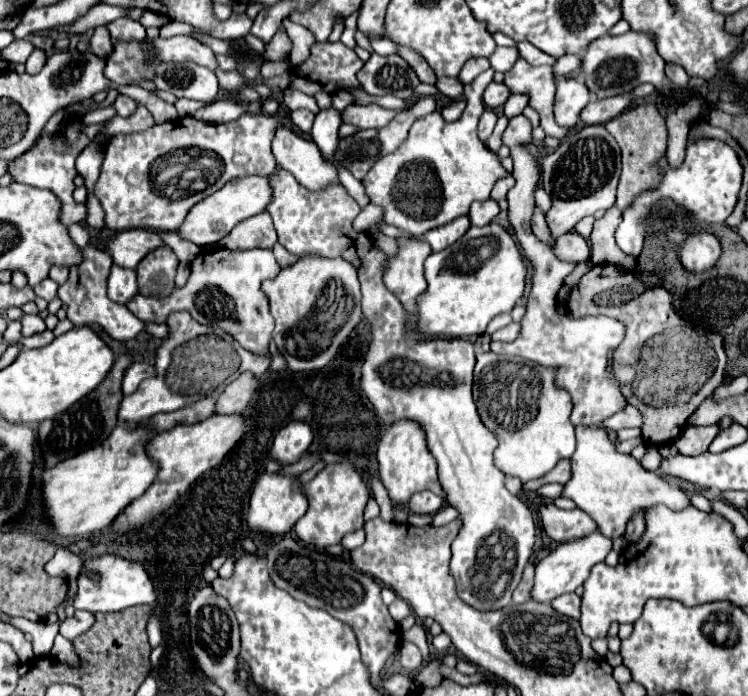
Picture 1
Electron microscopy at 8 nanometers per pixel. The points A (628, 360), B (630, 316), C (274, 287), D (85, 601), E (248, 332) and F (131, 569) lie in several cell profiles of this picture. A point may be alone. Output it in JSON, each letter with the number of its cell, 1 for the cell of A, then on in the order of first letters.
{"A":1,"B":1,"C":2,"D":3,"E":4,"F":3}

